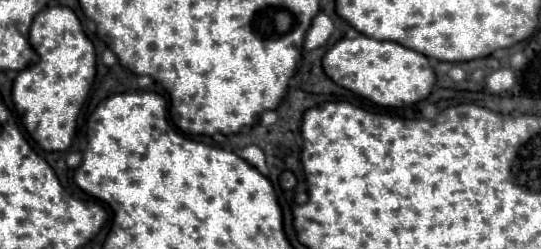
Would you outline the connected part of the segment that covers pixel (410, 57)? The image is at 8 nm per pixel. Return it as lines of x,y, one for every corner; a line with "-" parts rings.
369,36
343,38
327,50
323,58
325,74
339,86
379,104
379,106
409,106
425,100
435,84
435,74
429,66
429,58
405,48
397,42
373,40

